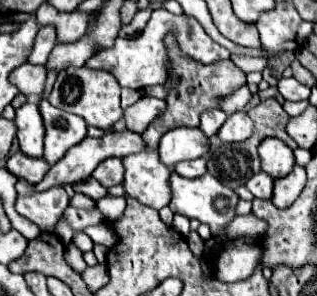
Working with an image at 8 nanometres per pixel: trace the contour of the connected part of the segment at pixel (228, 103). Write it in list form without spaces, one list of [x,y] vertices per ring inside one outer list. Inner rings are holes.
[[[243,85],[241,89],[233,91],[233,95],[221,99],[219,105],[221,105],[221,109],[223,109],[227,115],[231,115],[231,113],[235,113],[235,111],[241,111],[241,109],[249,103],[249,99],[251,99],[251,91],[247,89],[247,85]]]

